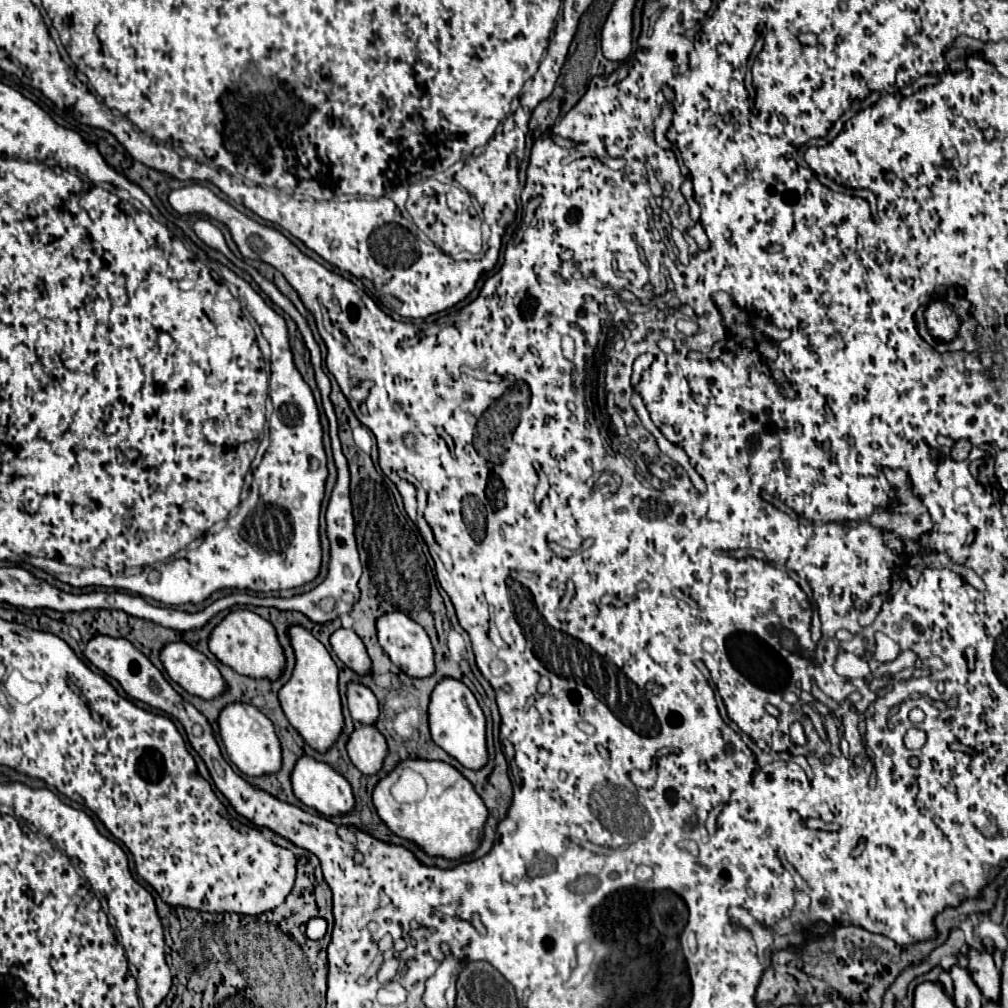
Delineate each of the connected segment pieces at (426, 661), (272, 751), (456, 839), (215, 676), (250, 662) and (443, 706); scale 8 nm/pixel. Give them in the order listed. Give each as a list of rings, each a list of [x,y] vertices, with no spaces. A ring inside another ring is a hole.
[[[393,611],[393,613],[383,613],[377,619],[375,627],[377,627],[377,637],[379,637],[379,643],[381,643],[383,651],[389,655],[389,659],[401,671],[407,671],[407,675],[419,675],[419,677],[427,677],[435,671],[431,641],[427,637],[425,629],[417,621],[413,621],[411,617],[407,617],[401,611]]]
[[[231,703],[221,709],[217,717],[217,725],[229,759],[245,775],[265,775],[279,771],[279,763],[281,763],[279,739],[275,739],[275,729],[271,727],[271,721],[257,707],[249,703]]]
[[[407,759],[405,765],[419,775],[423,775],[427,783],[427,793],[417,803],[397,803],[389,789],[379,789],[379,783],[373,789],[373,805],[387,823],[387,827],[413,843],[417,843],[429,855],[441,855],[447,859],[457,859],[461,855],[473,853],[483,837],[483,825],[487,819],[487,807],[481,797],[475,793],[471,781],[467,781],[459,769],[445,761],[429,761],[429,759]]]
[[[171,641],[167,643],[159,659],[169,673],[169,677],[179,683],[187,693],[213,699],[223,693],[223,677],[219,675],[219,669],[197,649],[193,649],[189,643],[183,641]]]
[[[249,609],[231,611],[209,635],[209,651],[223,663],[247,677],[269,677],[277,679],[285,667],[283,649],[277,643],[273,625]]]
[[[443,677],[429,701],[429,729],[433,741],[445,749],[451,757],[455,757],[459,763],[463,763],[469,769],[481,769],[487,763],[487,745],[485,745],[485,715],[475,699],[475,695],[469,691],[469,687],[453,677]]]

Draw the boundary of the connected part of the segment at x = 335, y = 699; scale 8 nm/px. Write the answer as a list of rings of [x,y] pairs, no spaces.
[[[291,625],[287,629],[287,635],[295,653],[295,669],[291,679],[279,689],[281,709],[287,715],[289,723],[299,731],[299,735],[303,735],[305,743],[309,743],[317,751],[327,751],[335,743],[343,727],[341,699],[337,689],[339,669],[325,645],[305,627]]]

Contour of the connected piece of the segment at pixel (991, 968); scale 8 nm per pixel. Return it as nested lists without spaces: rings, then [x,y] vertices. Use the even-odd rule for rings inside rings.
[[[975,949],[975,951],[967,951],[965,953],[969,959],[969,971],[973,981],[977,983],[977,987],[981,989],[981,993],[987,999],[995,999],[995,995],[999,995],[999,971],[995,967],[993,957],[983,949]]]

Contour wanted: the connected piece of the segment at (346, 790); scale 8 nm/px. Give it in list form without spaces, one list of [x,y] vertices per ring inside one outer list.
[[[301,755],[291,771],[293,793],[323,815],[341,815],[353,807],[351,785],[331,765]]]

